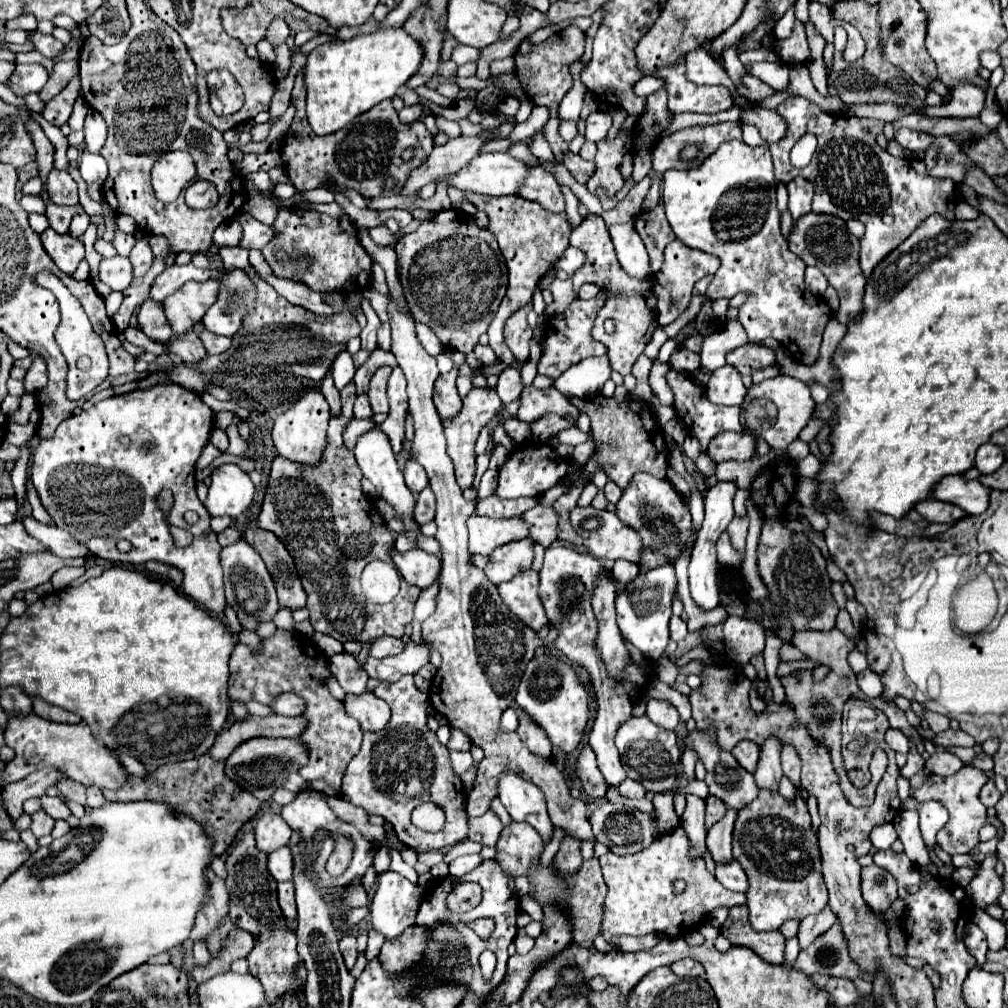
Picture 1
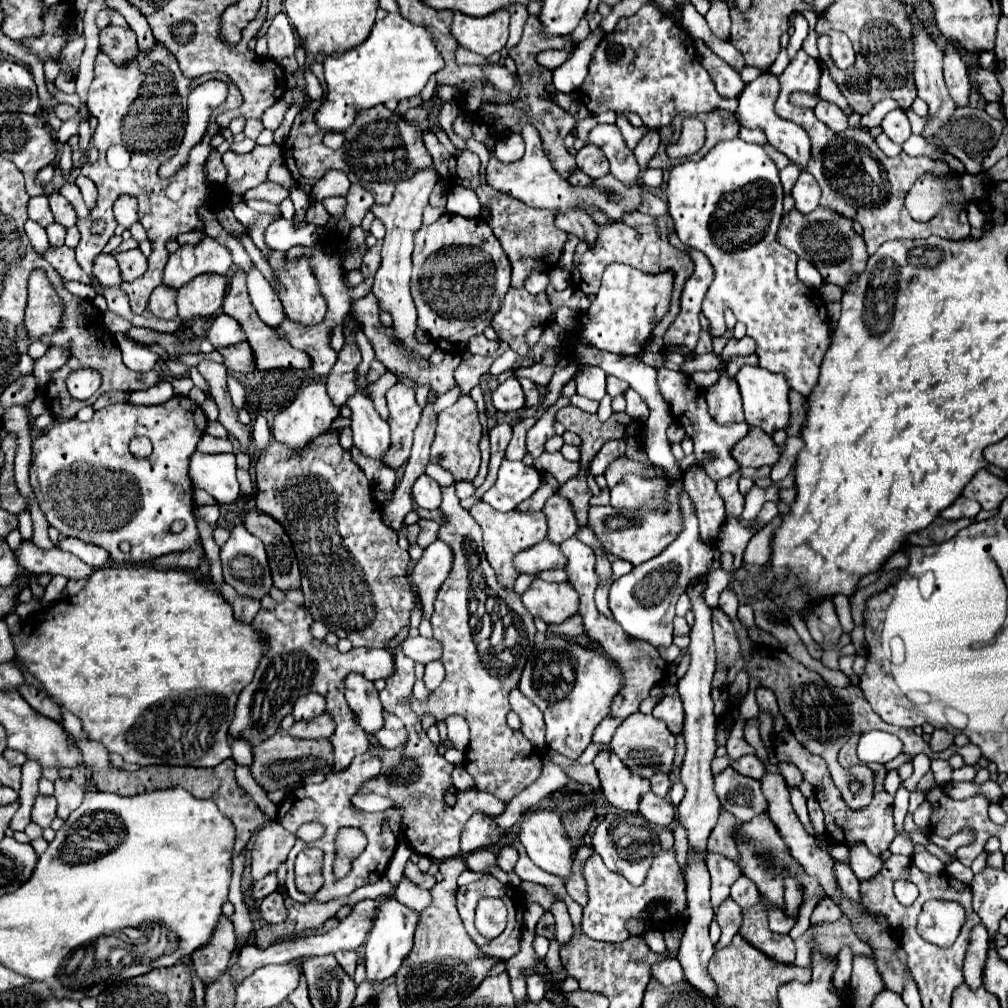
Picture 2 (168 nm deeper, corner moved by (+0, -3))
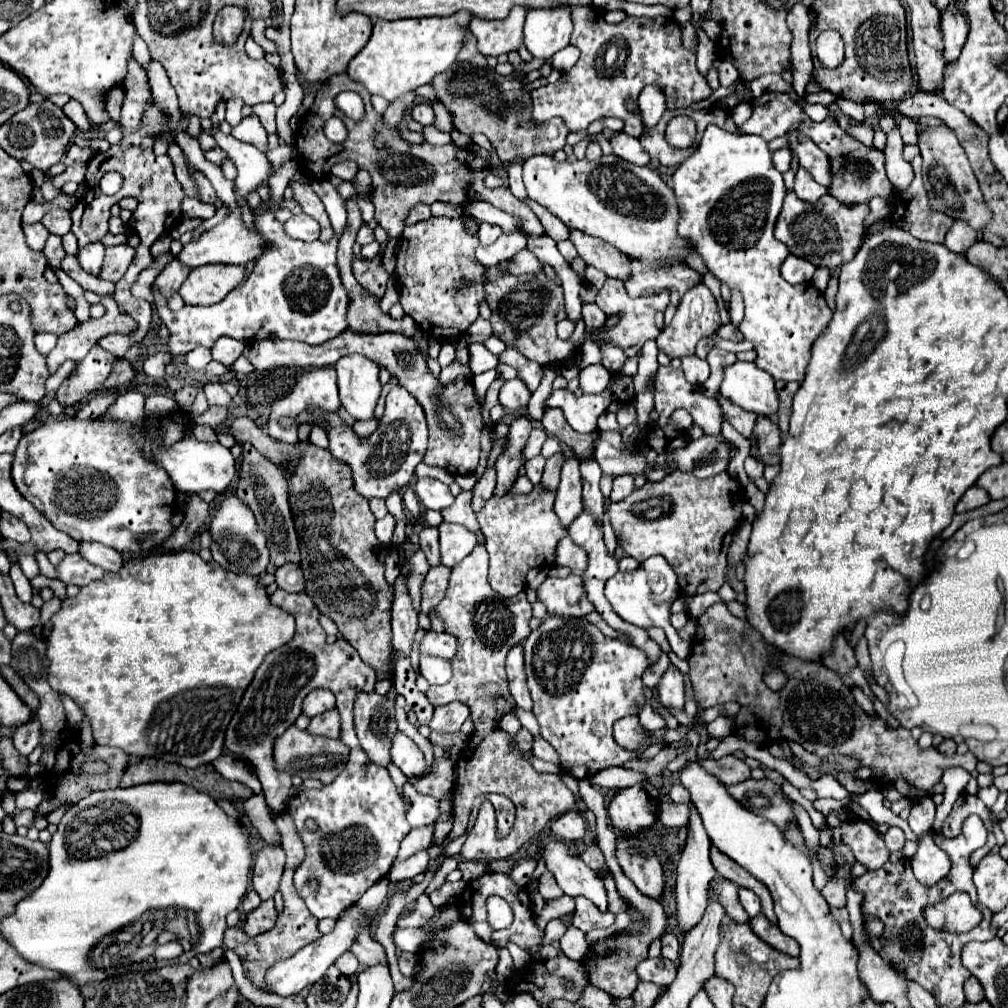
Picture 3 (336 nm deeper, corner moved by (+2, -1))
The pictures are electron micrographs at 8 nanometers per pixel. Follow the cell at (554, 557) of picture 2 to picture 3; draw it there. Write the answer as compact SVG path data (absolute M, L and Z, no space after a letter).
M564 536L558 544L558 552L556 552L556 566L566 566L570 568L574 574L582 574L588 566L588 556L586 550L580 548L578 544L572 542L570 536Z

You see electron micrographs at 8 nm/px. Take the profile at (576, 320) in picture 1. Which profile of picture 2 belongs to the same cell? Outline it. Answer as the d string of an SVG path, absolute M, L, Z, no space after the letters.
M624 264L606 266L596 300L578 316L578 330L568 334L566 352L572 354L576 342L588 342L594 348L612 354L640 354L652 326L668 312L670 288L672 274L644 274Z

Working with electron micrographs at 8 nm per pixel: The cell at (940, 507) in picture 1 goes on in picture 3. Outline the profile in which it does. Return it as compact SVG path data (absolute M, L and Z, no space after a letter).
M972 486L972 488L962 496L962 500L958 502L956 512L974 510L974 508L980 508L980 506L984 506L984 504L988 504L988 502L990 502L988 492L986 492L984 488L980 488L980 486Z

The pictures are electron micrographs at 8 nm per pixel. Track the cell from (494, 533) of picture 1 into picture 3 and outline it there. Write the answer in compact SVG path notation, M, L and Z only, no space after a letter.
M538 484L532 488L530 496L494 496L486 502L486 508L476 514L490 554L488 580L498 596L516 596L524 590L526 574L532 568L548 568L554 564L556 546L568 534L566 526L554 514L554 494L556 492L548 492Z

